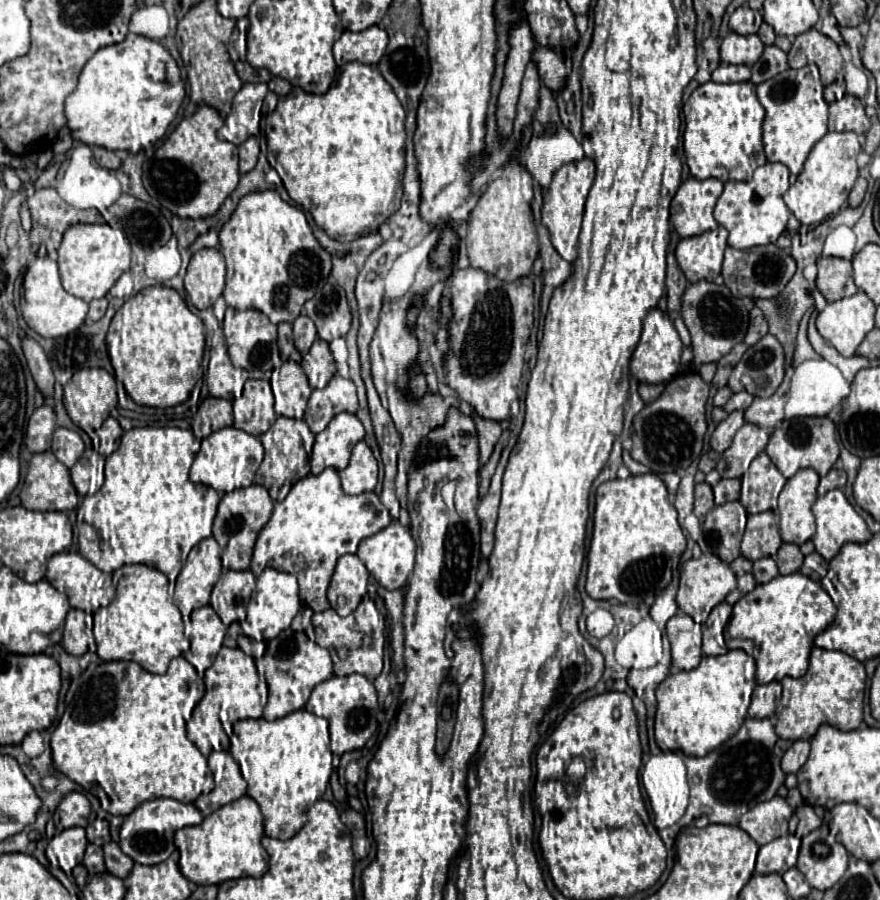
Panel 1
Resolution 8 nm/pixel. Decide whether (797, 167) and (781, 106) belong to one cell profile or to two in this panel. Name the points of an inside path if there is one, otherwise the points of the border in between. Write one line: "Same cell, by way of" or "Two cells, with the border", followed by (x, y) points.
Same cell, by way of (784, 158)

